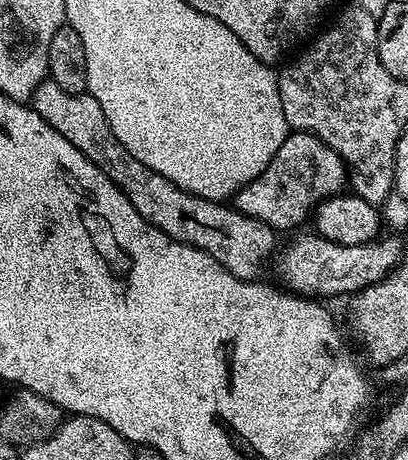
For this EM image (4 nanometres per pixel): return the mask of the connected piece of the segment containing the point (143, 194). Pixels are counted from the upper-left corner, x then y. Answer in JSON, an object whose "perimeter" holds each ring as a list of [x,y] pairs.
{"perimeter":[[[47,78],[34,89],[30,106],[50,125],[50,129],[58,129],[78,153],[82,153],[138,209],[138,213],[147,223],[157,227],[162,233],[169,235],[174,241],[182,241],[191,247],[202,249],[214,261],[222,264],[227,271],[234,273],[239,279],[255,280],[256,275],[277,254],[277,232],[270,225],[258,221],[254,217],[246,217],[235,206],[225,205],[214,199],[199,199],[188,191],[180,191],[178,185],[166,181],[158,173],[149,171],[142,161],[138,161],[112,136],[110,125],[106,121],[106,113],[102,113],[102,105],[94,101],[87,93],[75,95],[66,93],[66,89],[58,89],[52,78]]]}

